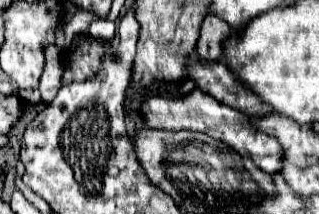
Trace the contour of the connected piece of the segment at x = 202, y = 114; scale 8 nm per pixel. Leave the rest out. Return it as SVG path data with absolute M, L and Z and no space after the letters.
M193 89L193 91L189 91L187 95L181 95L181 97L149 95L141 103L139 111L141 111L145 127L149 127L149 129L201 131L201 133L211 135L213 139L219 139L219 141L227 143L237 153L241 153L243 157L251 159L265 173L281 171L281 163L279 163L279 159L281 159L281 145L273 137L269 137L269 135L265 135L261 131L253 131L253 127L249 127L249 117L247 115L243 115L241 111L235 111L235 109L223 105L223 103L219 103L217 99L205 95L199 89Z

